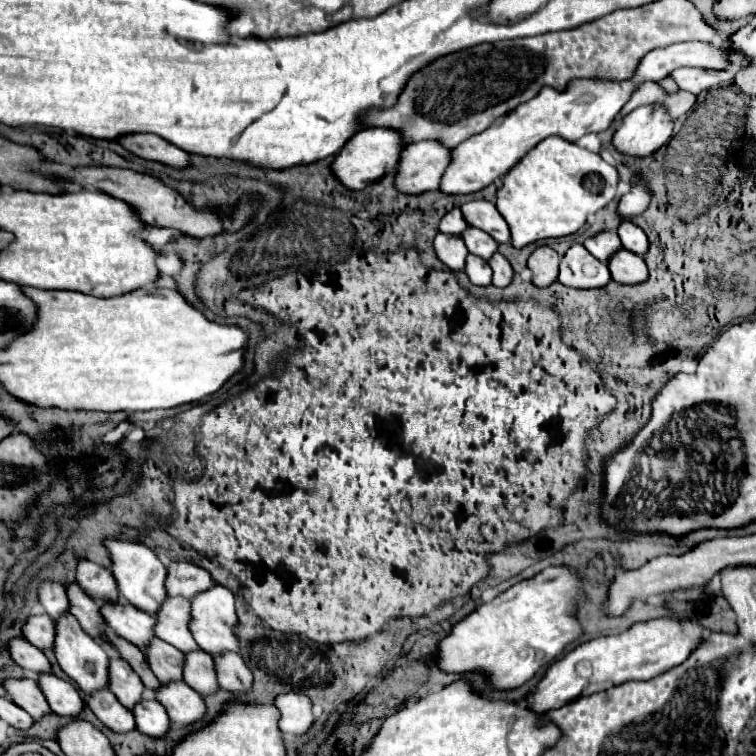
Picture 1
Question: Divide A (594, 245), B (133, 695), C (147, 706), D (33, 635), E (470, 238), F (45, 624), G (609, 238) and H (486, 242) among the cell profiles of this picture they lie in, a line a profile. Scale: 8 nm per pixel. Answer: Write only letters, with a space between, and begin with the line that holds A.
A G
B
C
D F
E H

